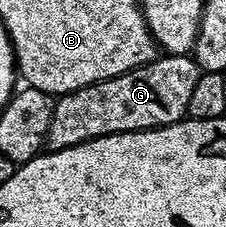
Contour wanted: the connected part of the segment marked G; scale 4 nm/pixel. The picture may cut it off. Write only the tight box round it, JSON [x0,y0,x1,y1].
[46,54,201,150]

